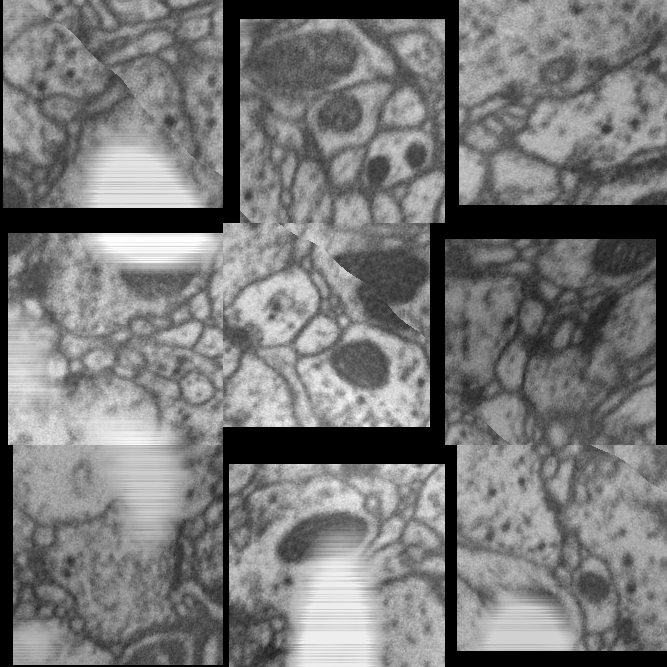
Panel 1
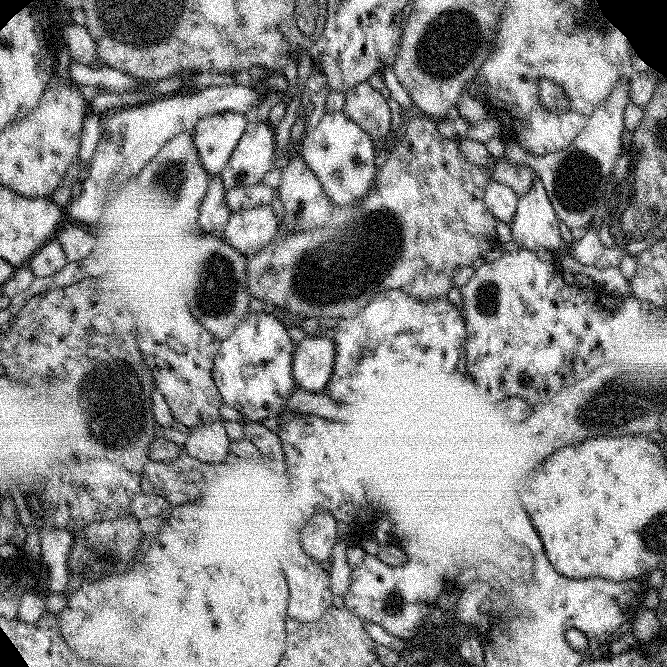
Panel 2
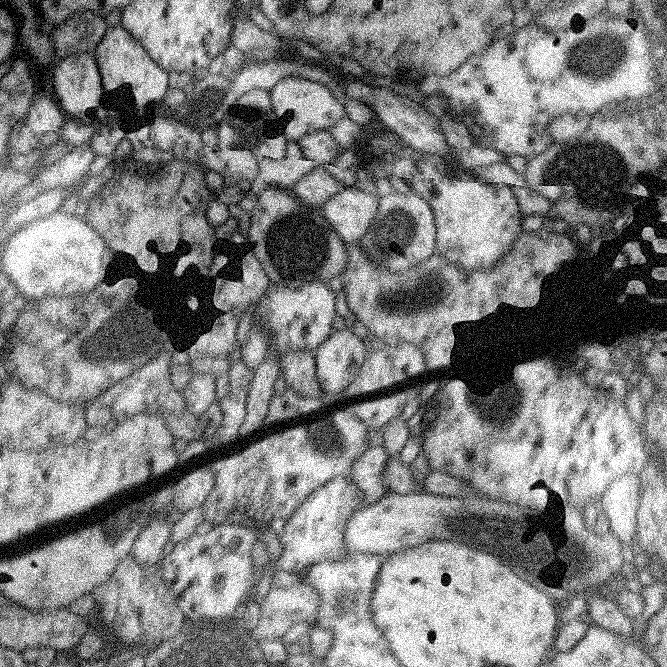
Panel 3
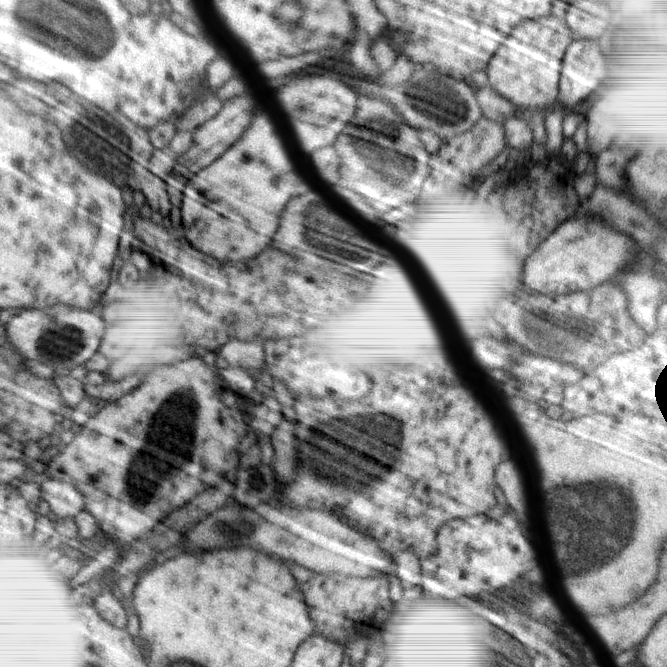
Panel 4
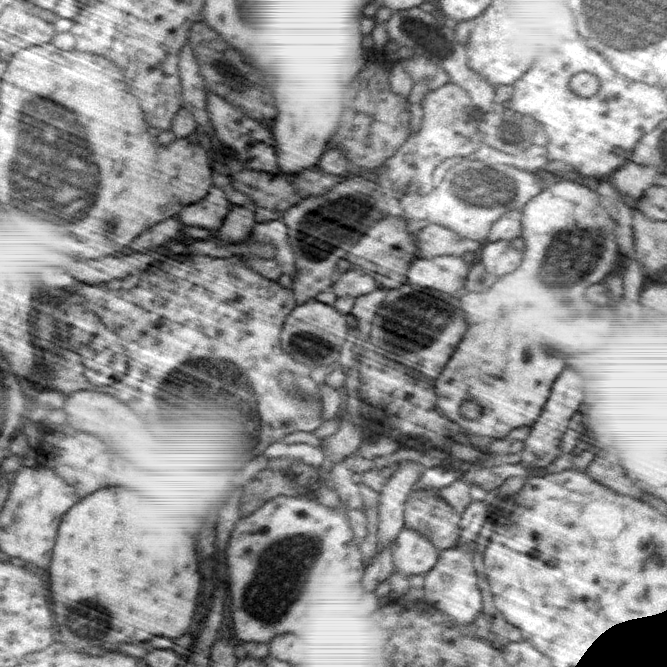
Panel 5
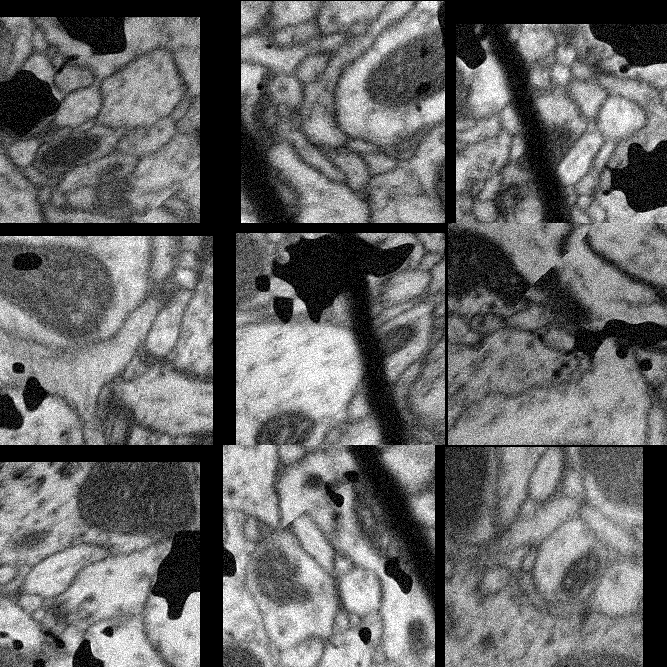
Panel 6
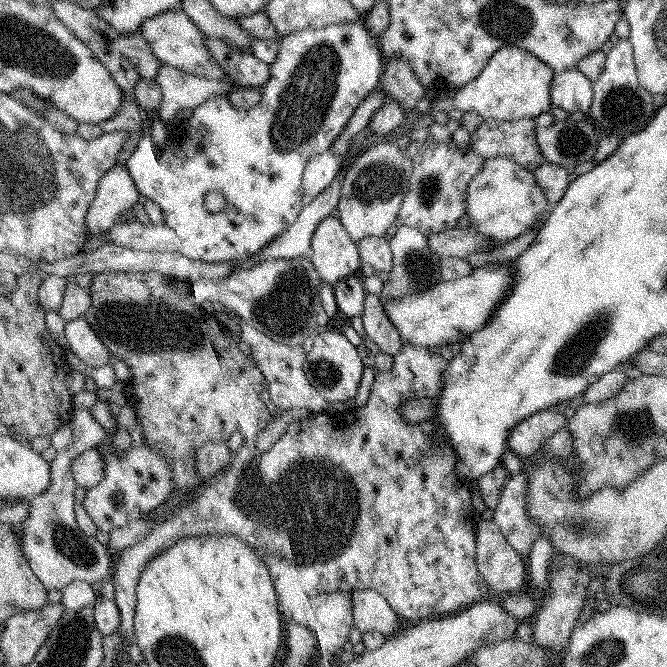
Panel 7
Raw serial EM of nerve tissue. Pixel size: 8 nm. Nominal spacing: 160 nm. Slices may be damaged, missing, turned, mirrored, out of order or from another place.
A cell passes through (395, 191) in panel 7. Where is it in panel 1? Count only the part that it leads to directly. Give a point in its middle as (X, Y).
(354, 118)

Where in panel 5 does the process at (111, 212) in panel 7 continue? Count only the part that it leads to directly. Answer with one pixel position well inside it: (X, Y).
(565, 401)

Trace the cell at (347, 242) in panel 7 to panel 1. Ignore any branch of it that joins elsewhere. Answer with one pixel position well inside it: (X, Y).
(351, 218)

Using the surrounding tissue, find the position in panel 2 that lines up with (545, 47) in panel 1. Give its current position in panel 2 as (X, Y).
(287, 8)

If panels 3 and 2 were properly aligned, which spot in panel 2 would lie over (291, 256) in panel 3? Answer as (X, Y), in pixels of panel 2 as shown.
(221, 309)

